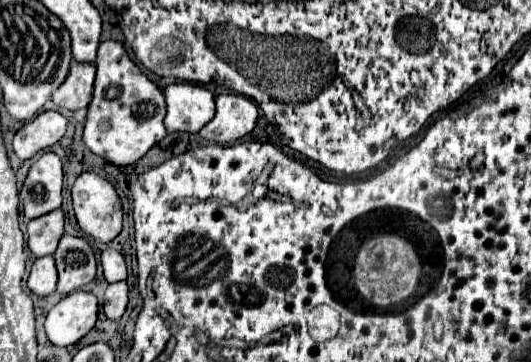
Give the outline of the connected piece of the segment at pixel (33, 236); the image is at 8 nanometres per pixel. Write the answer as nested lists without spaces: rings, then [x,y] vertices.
[[[61,209],[27,221],[29,249],[33,251],[35,257],[53,255],[61,235],[63,235],[63,211]]]

